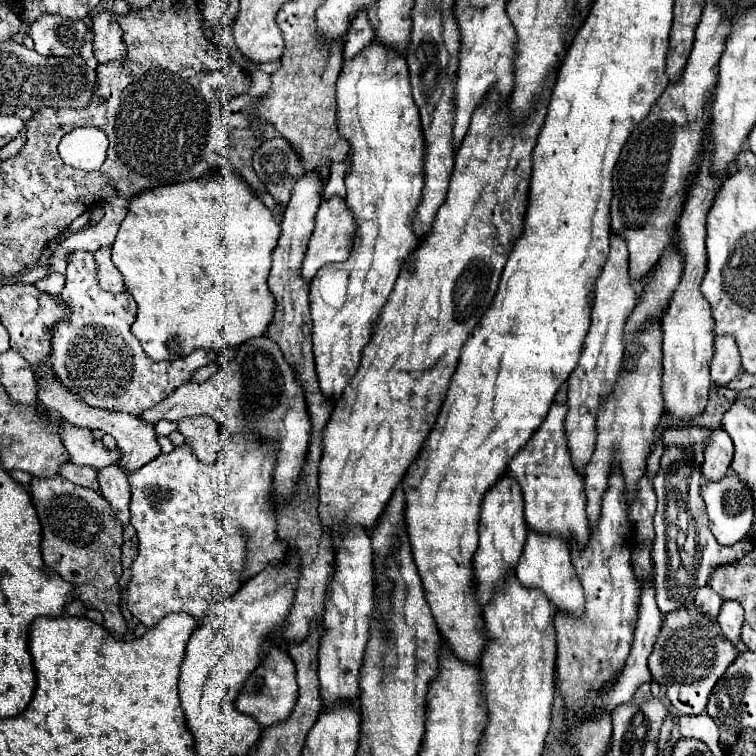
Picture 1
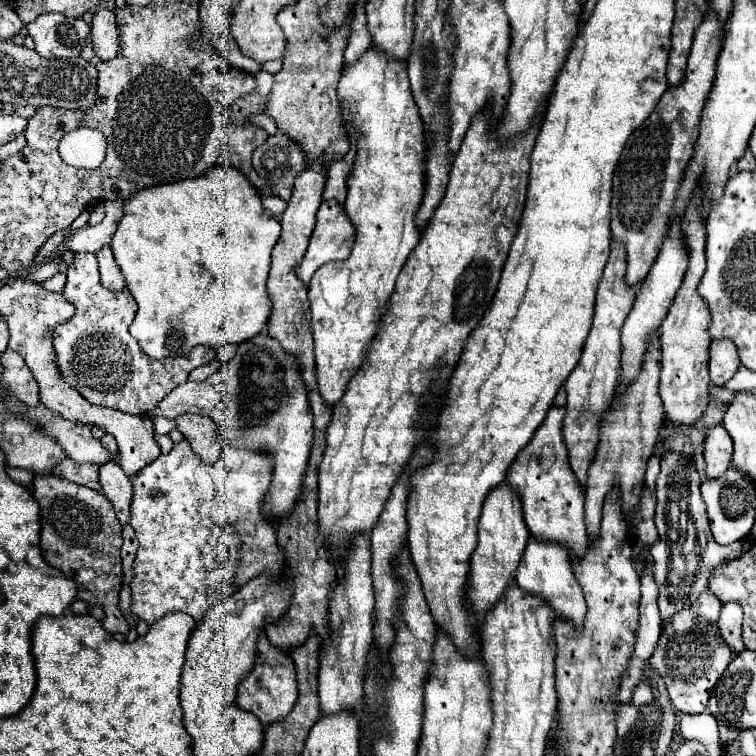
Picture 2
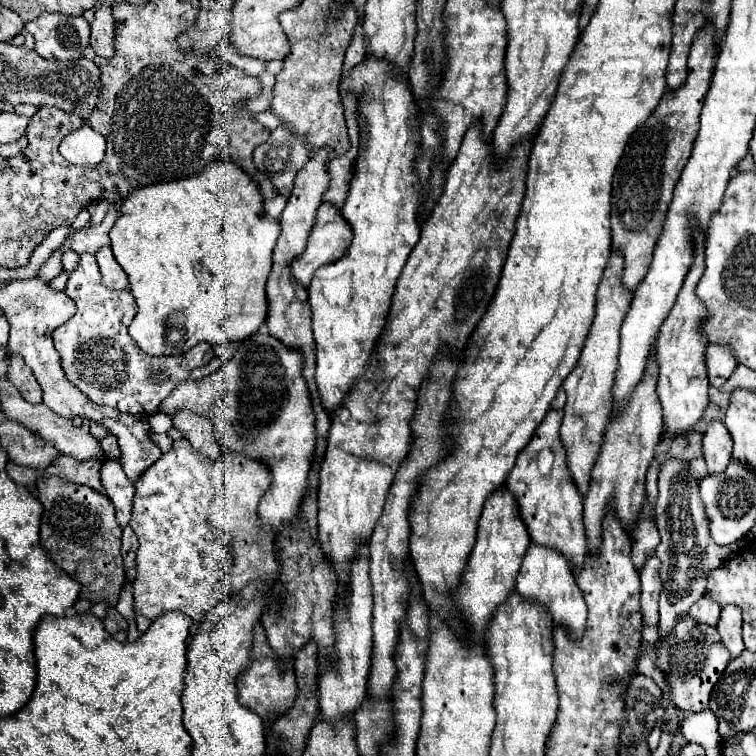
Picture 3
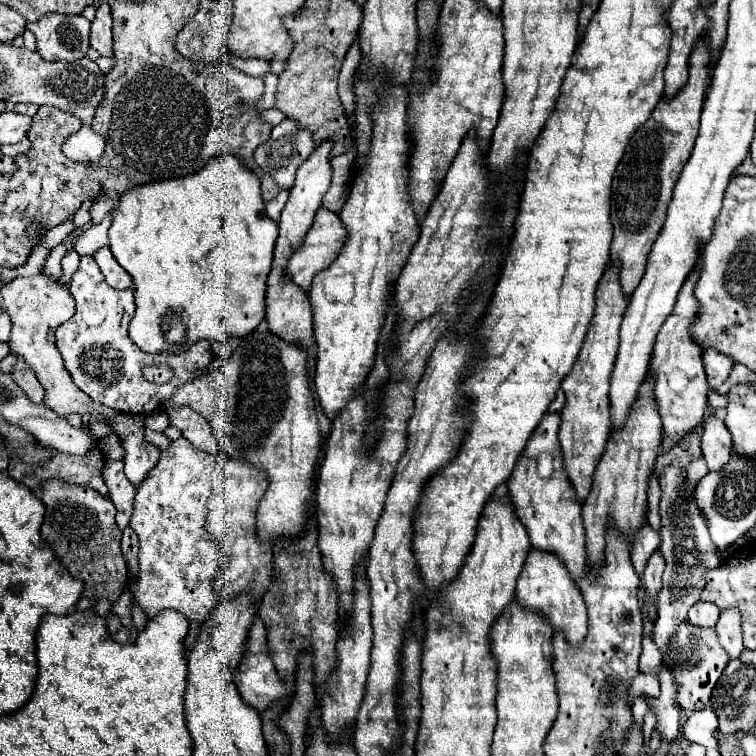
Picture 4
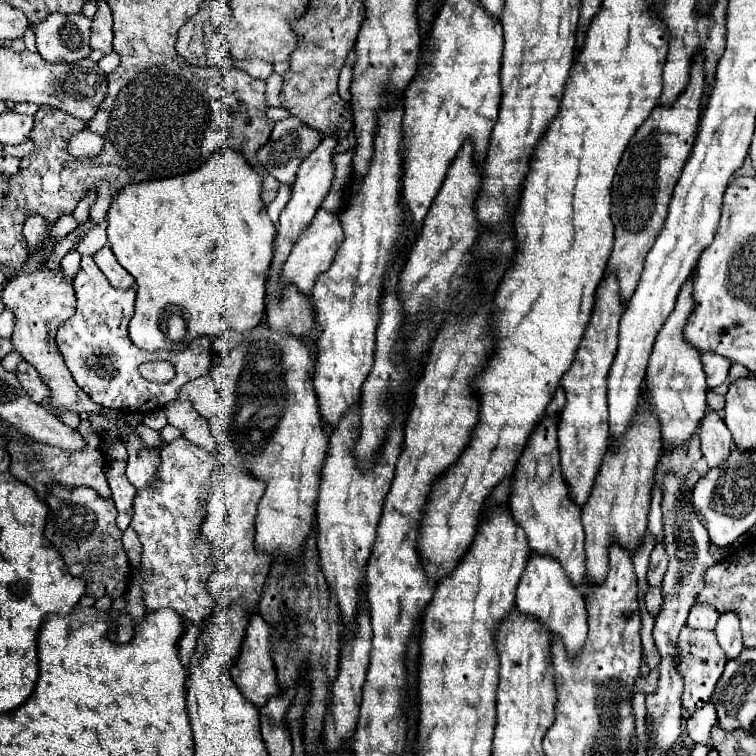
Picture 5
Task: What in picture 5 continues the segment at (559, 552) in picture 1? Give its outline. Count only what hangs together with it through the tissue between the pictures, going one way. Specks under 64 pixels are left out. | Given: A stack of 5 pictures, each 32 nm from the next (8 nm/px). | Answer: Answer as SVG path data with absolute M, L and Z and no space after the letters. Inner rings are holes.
M530 554L528 566L524 568L524 574L518 582L516 590L516 606L520 608L522 614L532 614L536 616L542 624L546 624L552 632L552 636L562 638L566 650L574 656L580 652L586 634L588 634L588 624L586 624L586 602L582 592L572 586L568 580L564 568L560 562L556 562L550 556L540 556L540 554Z

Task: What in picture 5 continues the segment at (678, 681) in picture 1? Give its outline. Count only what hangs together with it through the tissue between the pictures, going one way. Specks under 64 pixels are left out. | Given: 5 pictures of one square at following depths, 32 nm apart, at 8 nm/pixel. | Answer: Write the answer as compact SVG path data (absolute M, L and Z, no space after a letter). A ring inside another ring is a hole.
M684 626L680 628L680 638L678 638L678 656L676 656L676 662L678 662L678 670L680 670L680 676L684 680L684 690L682 690L682 696L680 696L680 702L686 710L694 712L698 708L702 708L712 692L714 692L714 686L728 662L724 650L718 646L716 642L716 634L710 632L710 630L692 630L690 626Z

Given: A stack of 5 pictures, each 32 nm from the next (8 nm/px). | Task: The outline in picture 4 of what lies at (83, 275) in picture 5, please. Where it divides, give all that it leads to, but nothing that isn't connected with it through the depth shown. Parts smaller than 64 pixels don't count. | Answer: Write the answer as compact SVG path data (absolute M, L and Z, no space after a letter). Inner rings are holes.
M92 256L80 258L80 268L72 274L68 284L72 298L76 300L76 314L56 328L56 348L62 354L64 368L68 370L72 382L88 394L94 402L106 404L120 412L130 414L152 414L158 410L174 390L192 380L196 370L202 370L212 360L212 344L208 340L196 342L188 352L182 354L146 354L128 336L128 324L134 316L134 290L112 290ZM168 364L172 368L172 378L164 384L148 382L142 374L144 366Z

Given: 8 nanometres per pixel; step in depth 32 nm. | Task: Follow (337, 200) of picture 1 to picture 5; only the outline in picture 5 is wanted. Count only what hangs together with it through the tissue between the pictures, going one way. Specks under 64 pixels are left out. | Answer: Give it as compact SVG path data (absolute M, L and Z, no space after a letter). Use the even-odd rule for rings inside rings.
M320 208L312 220L312 224L308 226L308 230L304 230L304 234L298 238L296 246L292 248L292 254L288 256L282 272L280 272L280 282L282 286L286 284L294 284L300 288L302 294L310 294L312 286L314 286L314 280L316 276L322 272L322 270L328 270L328 266L332 264L338 248L340 248L340 242L344 240L344 230L342 230L342 224L340 224L340 218L332 212L326 212L324 208Z

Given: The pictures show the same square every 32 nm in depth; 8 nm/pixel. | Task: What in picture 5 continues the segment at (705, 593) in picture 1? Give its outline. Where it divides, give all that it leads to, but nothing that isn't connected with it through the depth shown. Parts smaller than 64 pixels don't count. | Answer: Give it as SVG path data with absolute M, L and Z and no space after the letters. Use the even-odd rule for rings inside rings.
M694 604L690 608L690 616L688 616L688 626L690 628L702 628L702 630L714 630L716 620L718 620L718 610L710 604Z

